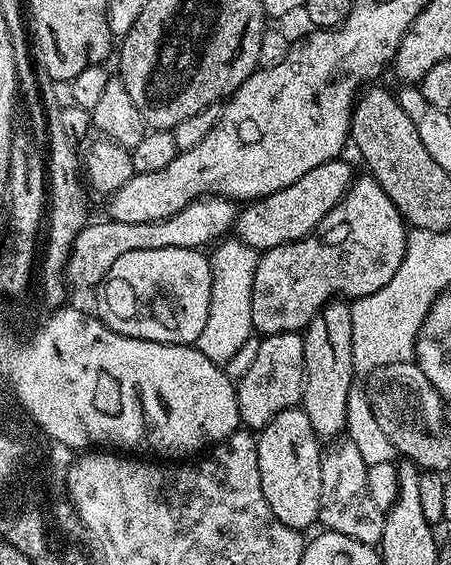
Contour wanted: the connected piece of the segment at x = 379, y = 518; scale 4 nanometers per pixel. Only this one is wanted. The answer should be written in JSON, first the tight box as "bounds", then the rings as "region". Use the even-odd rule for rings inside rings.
{"bounds":[320,440,385,546],"region":[[[337,440],[333,446],[324,451],[321,459],[321,517],[320,525],[325,530],[334,530],[343,536],[351,536],[351,540],[359,540],[368,546],[377,546],[383,536],[383,524],[385,523],[385,511],[371,500],[371,492],[367,488],[367,472],[369,467],[359,453],[359,448],[348,440]]]}

